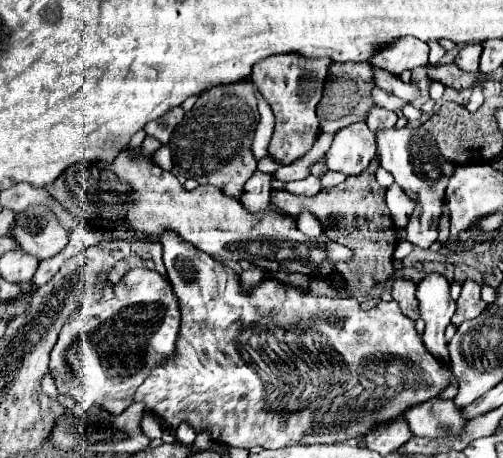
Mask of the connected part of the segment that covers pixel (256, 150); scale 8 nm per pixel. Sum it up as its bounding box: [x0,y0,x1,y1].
[252,92,274,154]

